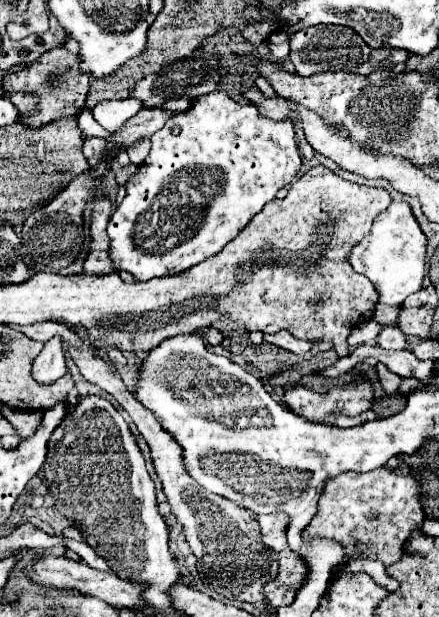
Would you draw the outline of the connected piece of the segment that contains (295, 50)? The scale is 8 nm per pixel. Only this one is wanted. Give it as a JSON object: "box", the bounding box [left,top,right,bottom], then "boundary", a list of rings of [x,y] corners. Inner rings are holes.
{"box":[290,25,370,77],"boundary":[[[316,25],[316,27],[294,33],[290,39],[290,59],[296,67],[296,73],[302,77],[310,77],[324,71],[354,69],[360,63],[368,61],[368,57],[370,57],[368,45],[364,45],[364,39],[360,39],[360,35],[350,27]]]}

